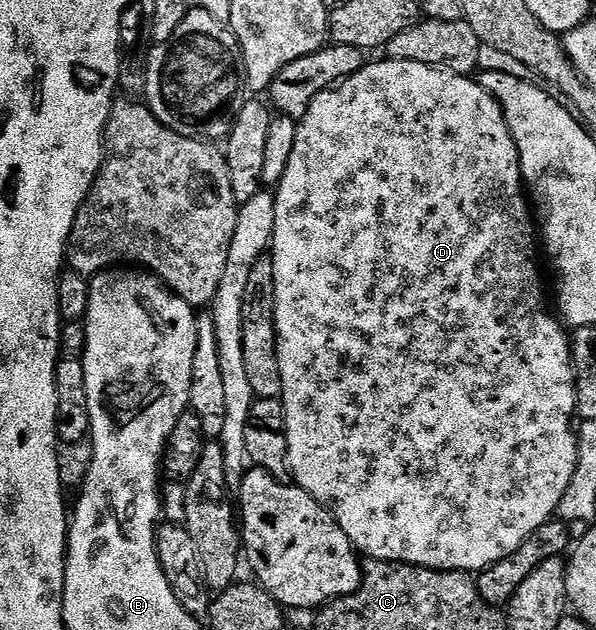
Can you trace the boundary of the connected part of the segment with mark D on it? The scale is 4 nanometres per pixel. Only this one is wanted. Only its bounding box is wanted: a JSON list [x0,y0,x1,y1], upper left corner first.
[268,59,578,575]

